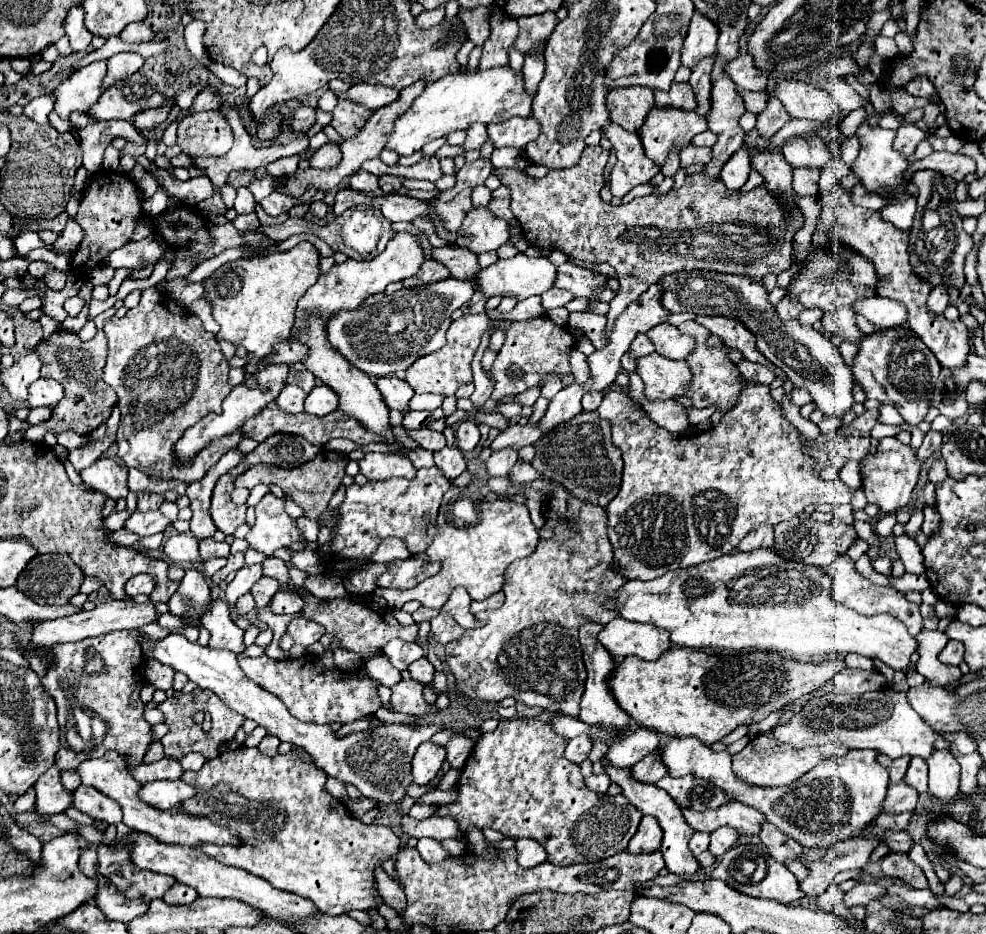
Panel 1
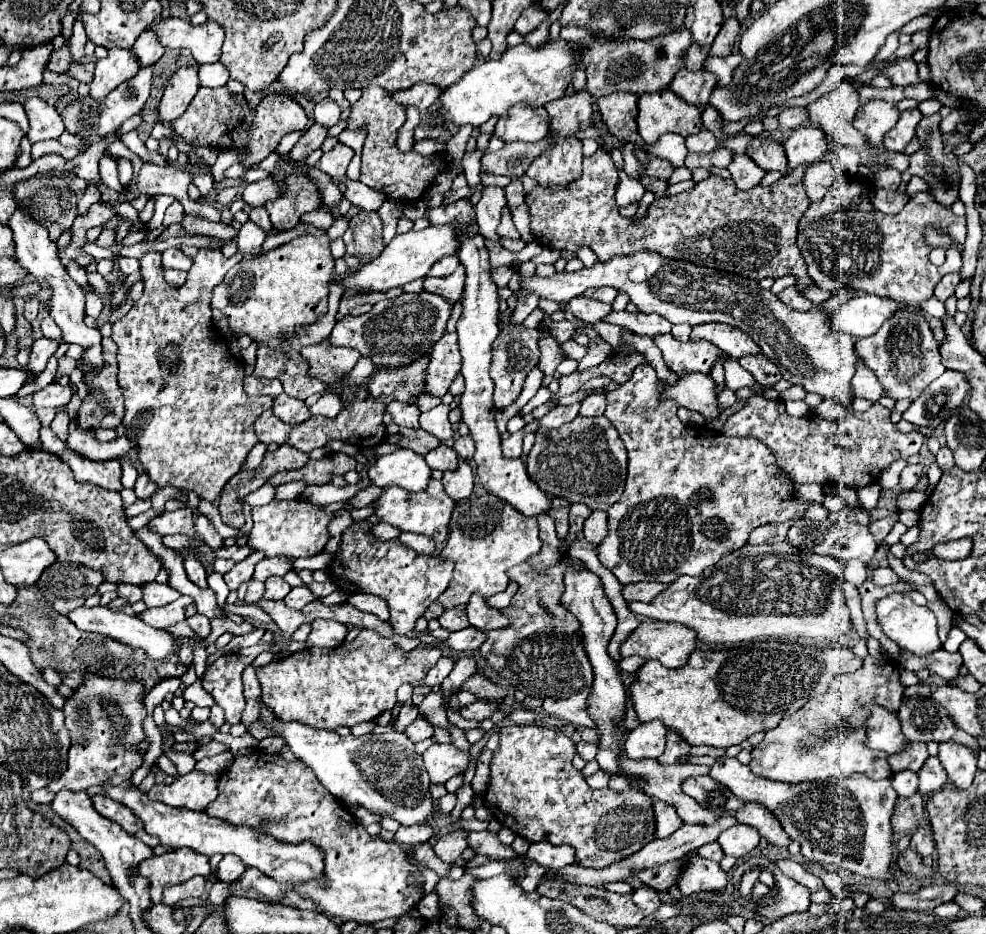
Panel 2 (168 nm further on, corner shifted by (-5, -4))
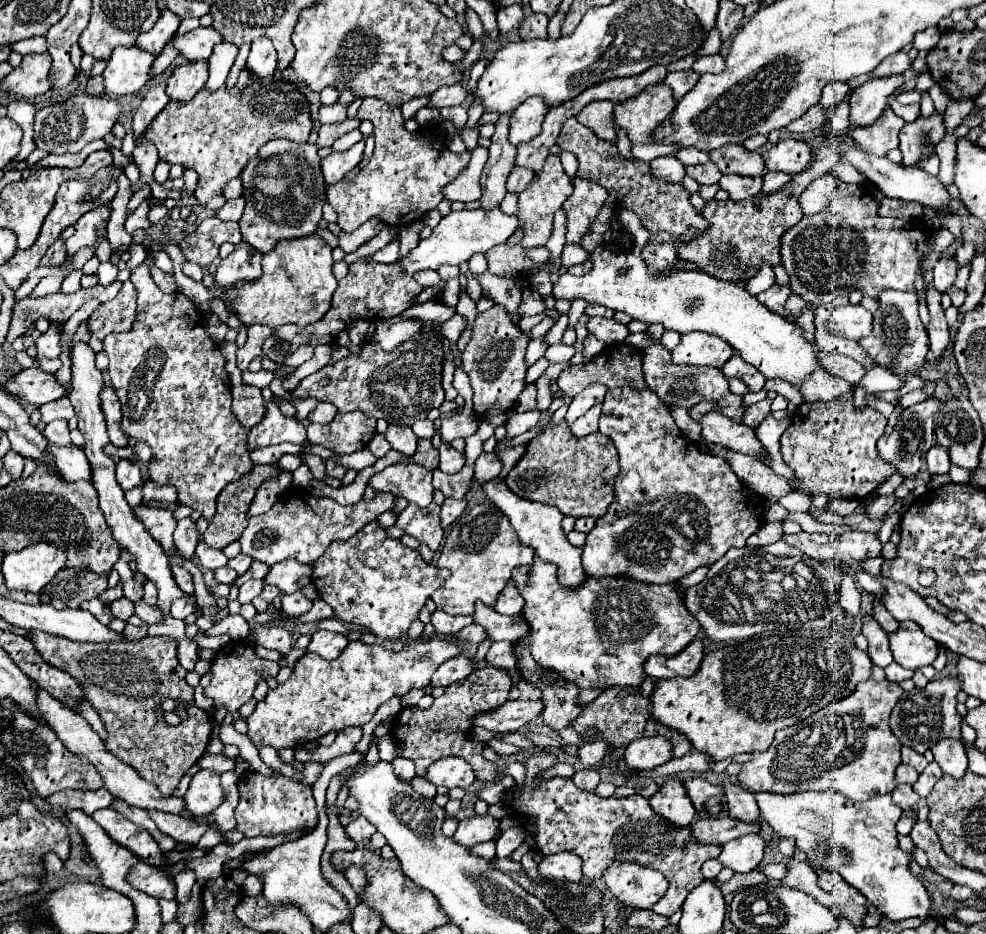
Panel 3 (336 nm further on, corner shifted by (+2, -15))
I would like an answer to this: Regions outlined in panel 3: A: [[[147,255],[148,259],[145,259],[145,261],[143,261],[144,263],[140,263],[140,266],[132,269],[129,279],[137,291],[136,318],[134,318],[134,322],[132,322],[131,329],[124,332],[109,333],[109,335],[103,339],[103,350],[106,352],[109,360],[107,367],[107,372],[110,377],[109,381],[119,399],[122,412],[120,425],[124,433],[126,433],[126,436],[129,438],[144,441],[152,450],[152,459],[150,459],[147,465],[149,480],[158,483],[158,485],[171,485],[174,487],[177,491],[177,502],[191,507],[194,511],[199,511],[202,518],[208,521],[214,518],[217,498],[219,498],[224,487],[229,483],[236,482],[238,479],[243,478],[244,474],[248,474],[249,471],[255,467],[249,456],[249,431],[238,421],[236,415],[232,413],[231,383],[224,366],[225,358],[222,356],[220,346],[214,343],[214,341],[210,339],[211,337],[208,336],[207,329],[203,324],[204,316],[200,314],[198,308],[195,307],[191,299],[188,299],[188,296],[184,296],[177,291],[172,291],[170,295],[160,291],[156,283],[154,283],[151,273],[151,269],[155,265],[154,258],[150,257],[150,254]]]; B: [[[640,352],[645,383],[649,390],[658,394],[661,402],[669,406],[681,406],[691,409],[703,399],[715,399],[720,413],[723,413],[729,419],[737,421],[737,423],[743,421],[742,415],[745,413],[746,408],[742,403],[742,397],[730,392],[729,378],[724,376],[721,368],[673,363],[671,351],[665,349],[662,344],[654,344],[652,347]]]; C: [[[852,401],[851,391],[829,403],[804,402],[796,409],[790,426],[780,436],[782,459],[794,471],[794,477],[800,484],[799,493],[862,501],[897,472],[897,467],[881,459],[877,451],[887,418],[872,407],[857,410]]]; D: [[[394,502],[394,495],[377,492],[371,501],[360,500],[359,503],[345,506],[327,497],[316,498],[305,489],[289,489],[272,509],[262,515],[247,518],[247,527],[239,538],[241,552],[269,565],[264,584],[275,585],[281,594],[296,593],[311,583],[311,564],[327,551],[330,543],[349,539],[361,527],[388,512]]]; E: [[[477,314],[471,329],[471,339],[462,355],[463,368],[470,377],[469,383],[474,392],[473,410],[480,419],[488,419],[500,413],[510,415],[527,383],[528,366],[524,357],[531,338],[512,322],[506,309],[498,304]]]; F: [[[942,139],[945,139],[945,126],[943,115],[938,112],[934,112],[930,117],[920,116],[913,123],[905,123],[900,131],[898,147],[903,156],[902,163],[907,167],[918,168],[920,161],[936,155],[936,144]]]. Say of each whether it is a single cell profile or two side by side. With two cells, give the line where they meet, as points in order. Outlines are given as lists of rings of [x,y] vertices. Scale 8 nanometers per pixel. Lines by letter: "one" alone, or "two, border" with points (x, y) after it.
A: one
B: one
C: one
D: two, border (310, 564), (303, 564), (291, 557), (269, 566)
E: one
F: one

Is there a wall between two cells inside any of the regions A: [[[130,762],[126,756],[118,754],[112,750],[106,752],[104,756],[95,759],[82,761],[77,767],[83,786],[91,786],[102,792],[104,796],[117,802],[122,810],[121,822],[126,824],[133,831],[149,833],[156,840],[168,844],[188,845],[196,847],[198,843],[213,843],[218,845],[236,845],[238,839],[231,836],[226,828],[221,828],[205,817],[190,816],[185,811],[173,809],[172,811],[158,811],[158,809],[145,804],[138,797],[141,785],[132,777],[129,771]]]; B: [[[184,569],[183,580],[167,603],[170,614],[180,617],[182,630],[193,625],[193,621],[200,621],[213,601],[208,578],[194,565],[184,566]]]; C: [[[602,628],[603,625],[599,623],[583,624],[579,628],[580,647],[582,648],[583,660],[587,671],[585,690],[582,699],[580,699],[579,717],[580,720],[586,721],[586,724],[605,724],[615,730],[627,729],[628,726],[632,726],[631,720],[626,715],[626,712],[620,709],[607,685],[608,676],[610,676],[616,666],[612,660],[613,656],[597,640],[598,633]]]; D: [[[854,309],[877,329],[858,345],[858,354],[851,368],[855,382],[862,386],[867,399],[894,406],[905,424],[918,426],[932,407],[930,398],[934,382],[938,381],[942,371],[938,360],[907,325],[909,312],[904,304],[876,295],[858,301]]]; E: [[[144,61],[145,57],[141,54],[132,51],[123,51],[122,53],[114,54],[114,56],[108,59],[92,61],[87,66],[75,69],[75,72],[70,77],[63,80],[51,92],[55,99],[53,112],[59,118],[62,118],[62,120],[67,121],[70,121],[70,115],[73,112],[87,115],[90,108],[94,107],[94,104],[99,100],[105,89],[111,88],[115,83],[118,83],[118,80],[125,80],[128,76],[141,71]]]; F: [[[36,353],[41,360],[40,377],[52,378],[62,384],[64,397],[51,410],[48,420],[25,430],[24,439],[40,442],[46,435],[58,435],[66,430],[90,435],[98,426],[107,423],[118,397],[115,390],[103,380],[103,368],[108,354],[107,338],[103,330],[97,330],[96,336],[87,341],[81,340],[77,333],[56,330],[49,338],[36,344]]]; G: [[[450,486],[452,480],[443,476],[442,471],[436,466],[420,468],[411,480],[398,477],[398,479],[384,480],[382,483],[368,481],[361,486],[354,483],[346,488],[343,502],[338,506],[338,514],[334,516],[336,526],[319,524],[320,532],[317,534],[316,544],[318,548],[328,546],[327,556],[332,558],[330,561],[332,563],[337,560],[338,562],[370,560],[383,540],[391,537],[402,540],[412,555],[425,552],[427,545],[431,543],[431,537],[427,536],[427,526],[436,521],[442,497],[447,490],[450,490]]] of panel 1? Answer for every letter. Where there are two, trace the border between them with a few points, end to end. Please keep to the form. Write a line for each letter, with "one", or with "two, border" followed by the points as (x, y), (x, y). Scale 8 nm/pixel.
A: one
B: one
C: one
D: two, border (906, 324), (891, 327), (877, 330)
E: two, border (107, 59), (105, 73), (102, 77), (102, 87), (104, 89)
F: one
G: one

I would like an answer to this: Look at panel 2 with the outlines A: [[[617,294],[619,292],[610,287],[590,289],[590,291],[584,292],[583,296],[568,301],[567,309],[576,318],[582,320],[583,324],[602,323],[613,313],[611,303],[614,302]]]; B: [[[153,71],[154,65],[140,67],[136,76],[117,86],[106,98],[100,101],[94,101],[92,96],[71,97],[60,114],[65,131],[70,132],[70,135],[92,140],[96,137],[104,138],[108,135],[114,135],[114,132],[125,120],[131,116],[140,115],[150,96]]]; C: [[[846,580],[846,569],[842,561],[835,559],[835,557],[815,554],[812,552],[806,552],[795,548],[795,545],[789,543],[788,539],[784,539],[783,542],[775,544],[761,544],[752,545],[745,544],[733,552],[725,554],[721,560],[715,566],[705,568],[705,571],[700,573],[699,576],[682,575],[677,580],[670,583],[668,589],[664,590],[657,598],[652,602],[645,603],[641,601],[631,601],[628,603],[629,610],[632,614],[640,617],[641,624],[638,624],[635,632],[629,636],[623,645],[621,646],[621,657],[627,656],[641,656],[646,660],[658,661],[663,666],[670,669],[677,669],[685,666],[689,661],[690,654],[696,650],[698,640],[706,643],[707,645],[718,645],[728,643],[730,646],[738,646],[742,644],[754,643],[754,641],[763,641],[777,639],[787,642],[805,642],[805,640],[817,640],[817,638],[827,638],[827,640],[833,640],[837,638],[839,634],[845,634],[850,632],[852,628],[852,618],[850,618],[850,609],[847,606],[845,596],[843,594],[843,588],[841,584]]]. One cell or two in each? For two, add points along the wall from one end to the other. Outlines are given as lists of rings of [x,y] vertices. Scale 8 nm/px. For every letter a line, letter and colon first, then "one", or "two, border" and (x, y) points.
A: two, border (584, 295), (597, 300), (610, 304)
B: one
C: two, border (641, 620), (649, 619), (682, 623), (690, 627), (698, 639)

